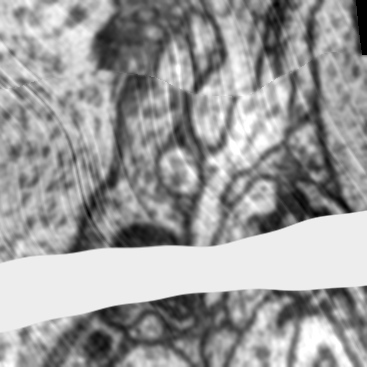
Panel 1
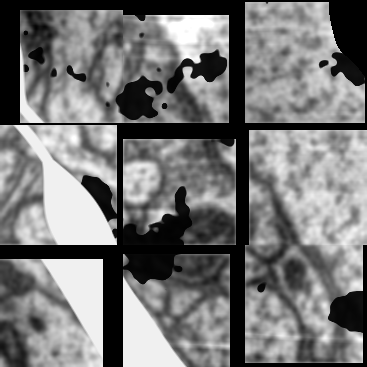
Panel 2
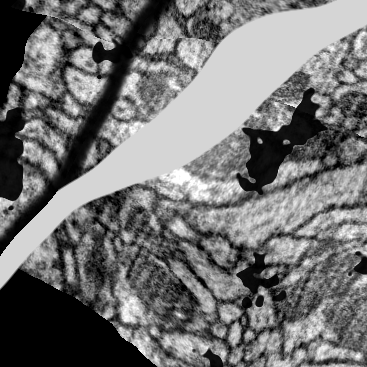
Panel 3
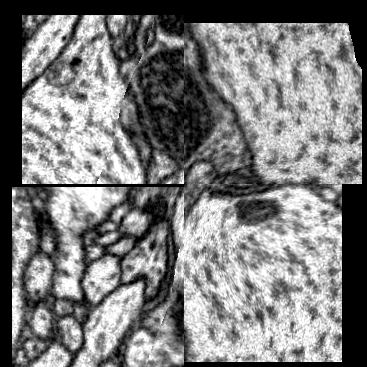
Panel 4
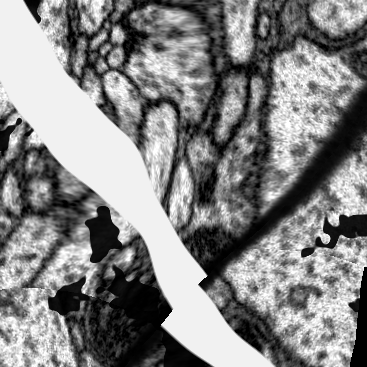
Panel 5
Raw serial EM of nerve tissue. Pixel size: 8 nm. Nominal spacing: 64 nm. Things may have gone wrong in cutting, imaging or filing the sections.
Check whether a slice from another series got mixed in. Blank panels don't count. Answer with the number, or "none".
3

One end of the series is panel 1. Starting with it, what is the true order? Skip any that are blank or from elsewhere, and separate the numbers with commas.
1, 2, 4, 5

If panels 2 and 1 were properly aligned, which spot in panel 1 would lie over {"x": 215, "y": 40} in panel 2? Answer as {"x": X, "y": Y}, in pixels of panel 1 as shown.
{"x": 43, "y": 65}

